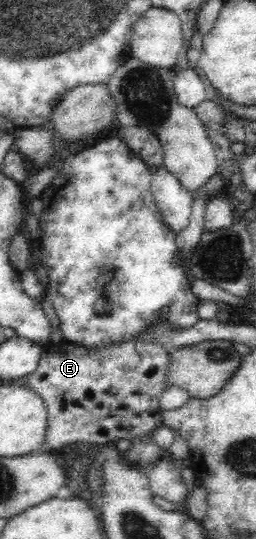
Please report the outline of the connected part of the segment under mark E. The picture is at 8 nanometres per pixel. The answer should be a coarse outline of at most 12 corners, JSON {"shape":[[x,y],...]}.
{"shape":[[43,345],[43,448],[163,425],[169,352]]}

